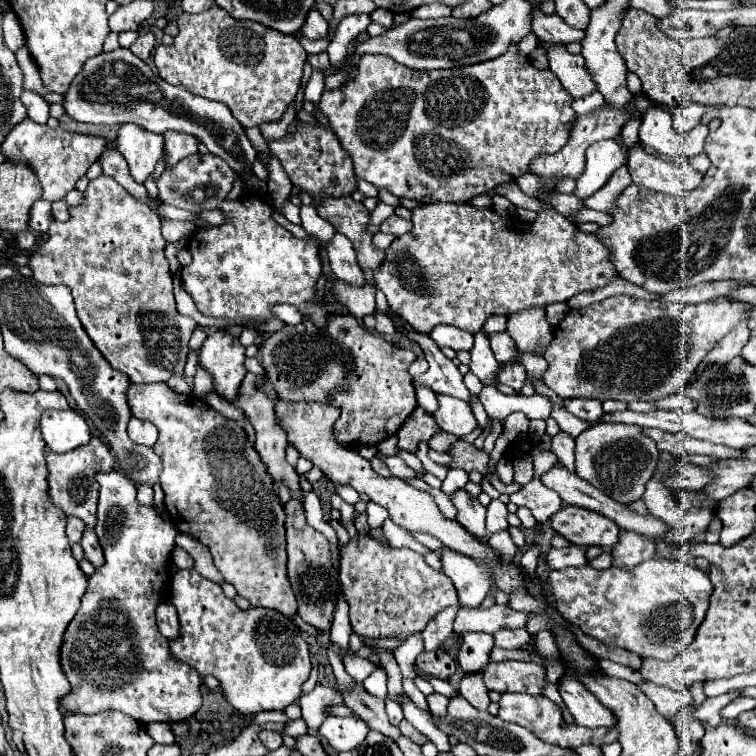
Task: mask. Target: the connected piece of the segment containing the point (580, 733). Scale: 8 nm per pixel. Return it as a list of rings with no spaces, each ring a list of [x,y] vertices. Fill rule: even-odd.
[[[502,694],[500,698],[500,710],[498,716],[504,722],[514,722],[520,724],[524,728],[528,728],[532,734],[540,736],[540,740],[548,742],[548,744],[556,744],[562,748],[578,748],[582,744],[594,744],[594,746],[604,746],[604,744],[612,744],[618,742],[618,730],[616,728],[584,728],[578,724],[570,724],[568,728],[562,714],[560,714],[560,706],[556,702],[552,702],[546,696],[532,696],[532,694]]]

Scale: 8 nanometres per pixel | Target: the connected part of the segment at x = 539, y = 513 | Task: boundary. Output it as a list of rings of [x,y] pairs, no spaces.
[[[536,478],[528,486],[510,494],[510,502],[514,502],[516,506],[526,506],[542,524],[548,524],[550,516],[558,512],[558,508],[562,508],[560,496],[552,490],[540,490],[540,480]]]

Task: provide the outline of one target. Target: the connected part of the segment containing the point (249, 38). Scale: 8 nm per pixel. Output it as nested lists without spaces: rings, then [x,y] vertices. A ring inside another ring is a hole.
[[[212,6],[210,10],[200,14],[182,12],[176,22],[180,32],[174,38],[174,42],[170,46],[160,44],[154,52],[154,64],[158,68],[160,78],[164,78],[170,84],[184,86],[196,96],[224,102],[244,128],[260,126],[262,122],[270,120],[280,120],[288,104],[296,98],[308,56],[296,36],[278,32],[274,28],[266,28],[264,24],[252,20],[236,20],[224,8],[218,6]]]

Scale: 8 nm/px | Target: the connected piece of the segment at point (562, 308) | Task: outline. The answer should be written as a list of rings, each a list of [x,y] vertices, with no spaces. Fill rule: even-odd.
[[[548,304],[548,308],[546,308],[546,320],[548,320],[548,324],[550,326],[560,324],[560,320],[566,316],[568,310],[570,310],[568,304]]]

